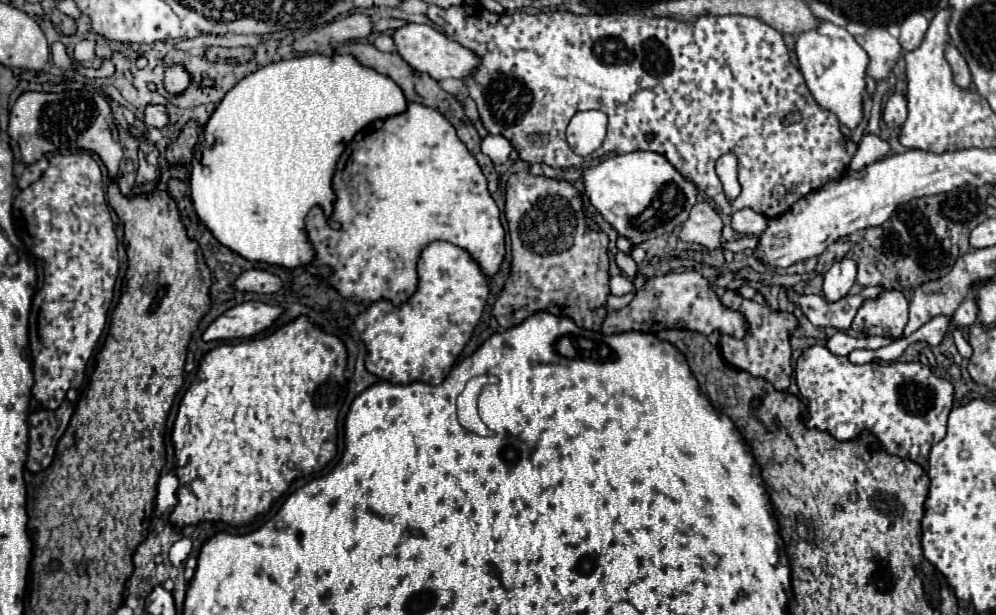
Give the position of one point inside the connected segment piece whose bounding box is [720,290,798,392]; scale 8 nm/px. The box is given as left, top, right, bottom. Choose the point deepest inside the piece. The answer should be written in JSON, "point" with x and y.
{"point":[765,352]}

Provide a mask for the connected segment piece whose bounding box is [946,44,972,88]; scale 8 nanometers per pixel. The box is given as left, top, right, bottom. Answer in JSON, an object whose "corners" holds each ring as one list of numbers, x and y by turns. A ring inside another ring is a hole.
{"corners":[[952,44,946,48,946,60,948,60,950,66,952,66,954,82,956,82,960,88,970,88,970,86,972,86,972,78,970,78,968,64,966,64,966,60,962,58,962,54,960,54]]}

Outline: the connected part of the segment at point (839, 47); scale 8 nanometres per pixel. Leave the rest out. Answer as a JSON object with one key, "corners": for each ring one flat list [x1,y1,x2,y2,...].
{"corners":[[820,22,816,30,804,32,796,40,796,56,804,74,806,86,822,110,830,110,838,116,840,124,854,130,864,116,864,92,866,92,866,66,868,54,846,32,846,28,832,22]]}

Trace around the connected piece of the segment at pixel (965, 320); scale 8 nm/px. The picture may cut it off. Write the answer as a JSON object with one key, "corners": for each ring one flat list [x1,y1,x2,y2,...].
{"corners":[[970,296,968,300,964,300,960,304,952,322,954,322,954,326,972,326,976,322,976,318,978,318,978,298]]}

